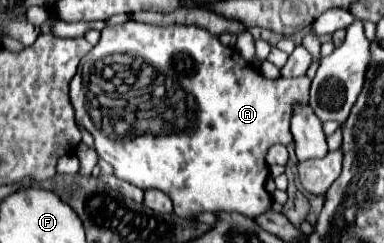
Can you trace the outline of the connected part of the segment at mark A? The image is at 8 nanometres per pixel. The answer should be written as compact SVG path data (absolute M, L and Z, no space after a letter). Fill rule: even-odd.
M126 21L120 25L106 25L102 29L102 37L100 37L98 45L92 47L92 51L86 55L86 59L82 59L82 67L78 69L78 73L70 81L70 99L72 99L72 105L76 109L76 121L80 125L84 125L94 135L94 147L96 147L98 155L114 167L114 175L118 179L134 183L142 189L164 191L174 201L174 213L182 219L194 219L196 215L200 215L204 211L212 211L212 213L222 213L222 211L232 213L234 211L234 213L240 213L246 217L256 217L256 215L268 211L270 203L272 203L270 193L264 189L264 183L270 175L270 169L266 163L266 151L272 145L278 145L278 143L288 145L294 141L294 137L290 133L292 111L294 111L294 105L308 105L310 83L312 83L312 79L306 75L294 77L294 79L284 79L284 77L266 79L238 51L222 45L218 41L218 37L210 35L210 31L206 31L204 27L186 27L186 25L158 27L158 25Z

